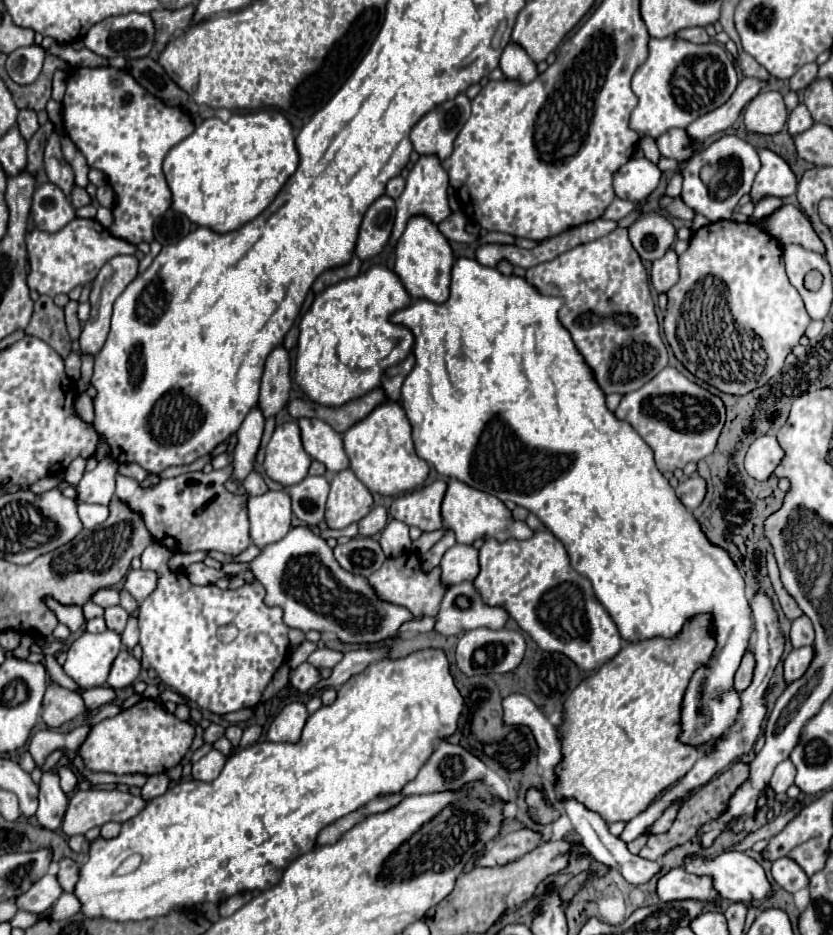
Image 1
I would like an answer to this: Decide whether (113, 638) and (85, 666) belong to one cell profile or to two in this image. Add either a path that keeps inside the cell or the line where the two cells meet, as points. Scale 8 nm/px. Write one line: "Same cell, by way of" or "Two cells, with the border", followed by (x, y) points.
Same cell, by way of (101, 650)

